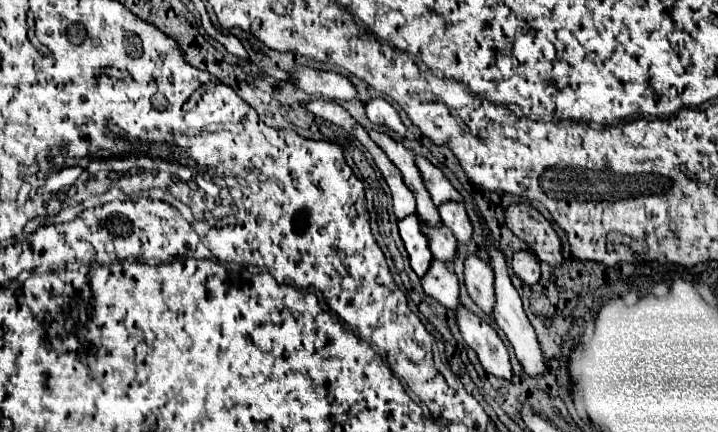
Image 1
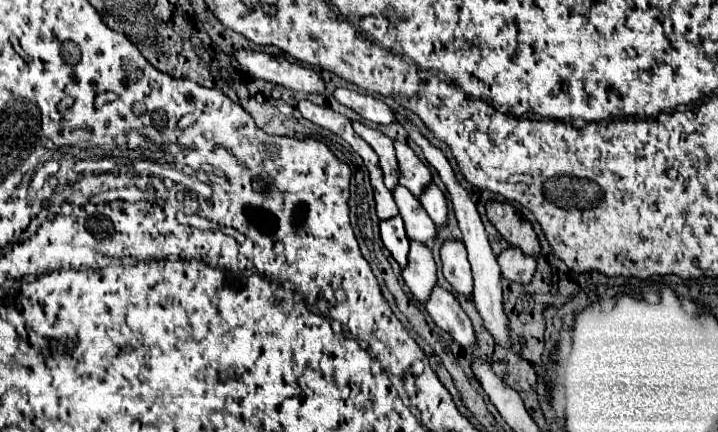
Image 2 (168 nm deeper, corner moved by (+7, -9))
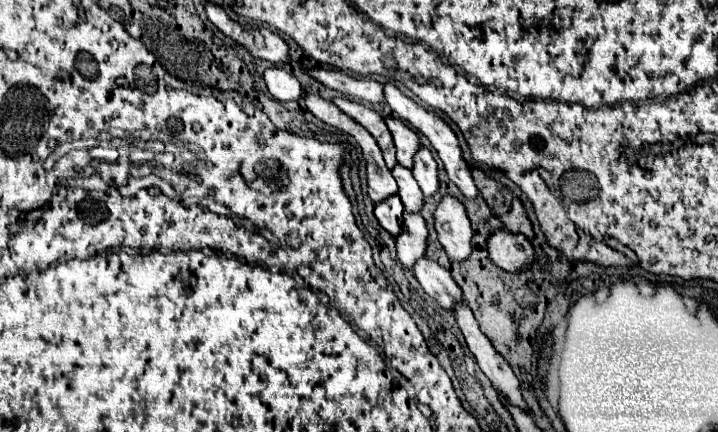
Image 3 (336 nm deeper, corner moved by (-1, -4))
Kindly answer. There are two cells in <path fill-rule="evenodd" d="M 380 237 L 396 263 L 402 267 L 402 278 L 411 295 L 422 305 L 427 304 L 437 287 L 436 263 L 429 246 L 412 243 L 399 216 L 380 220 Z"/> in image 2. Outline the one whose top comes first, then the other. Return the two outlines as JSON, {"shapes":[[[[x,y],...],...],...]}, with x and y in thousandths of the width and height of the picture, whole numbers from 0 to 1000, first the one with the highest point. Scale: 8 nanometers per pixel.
{"shapes":[[[[556,500],[546,507],[529,509],[529,549],[533,567],[545,586],[552,609],[563,625],[568,613],[568,583],[572,556],[564,537],[563,509]]],[[[571,565],[567,620],[560,625],[563,655],[571,667],[572,683],[588,706],[595,704],[603,669],[609,664],[607,609],[597,569]]]]}

